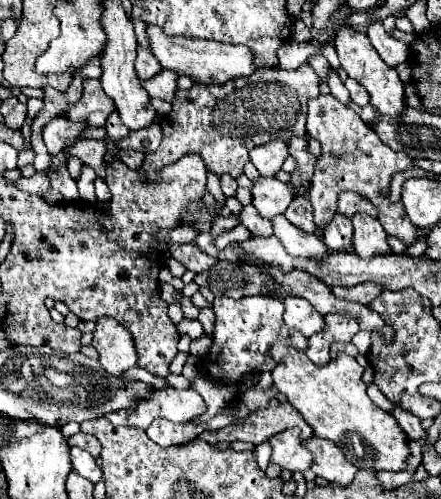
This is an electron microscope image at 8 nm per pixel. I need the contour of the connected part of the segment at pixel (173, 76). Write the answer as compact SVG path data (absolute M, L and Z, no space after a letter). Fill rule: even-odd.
M162 70L158 72L158 76L146 80L146 84L142 84L144 90L150 94L150 98L162 98L172 102L178 90L178 72L170 72L170 70Z

